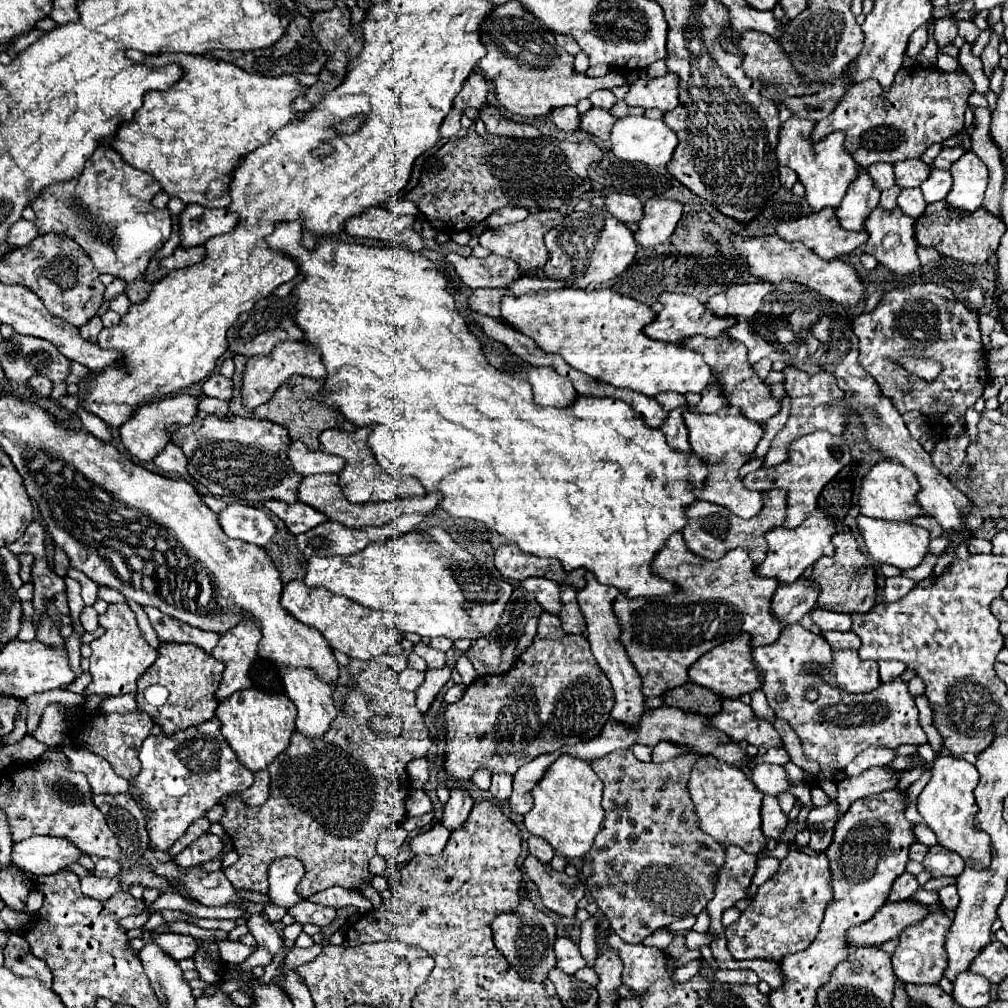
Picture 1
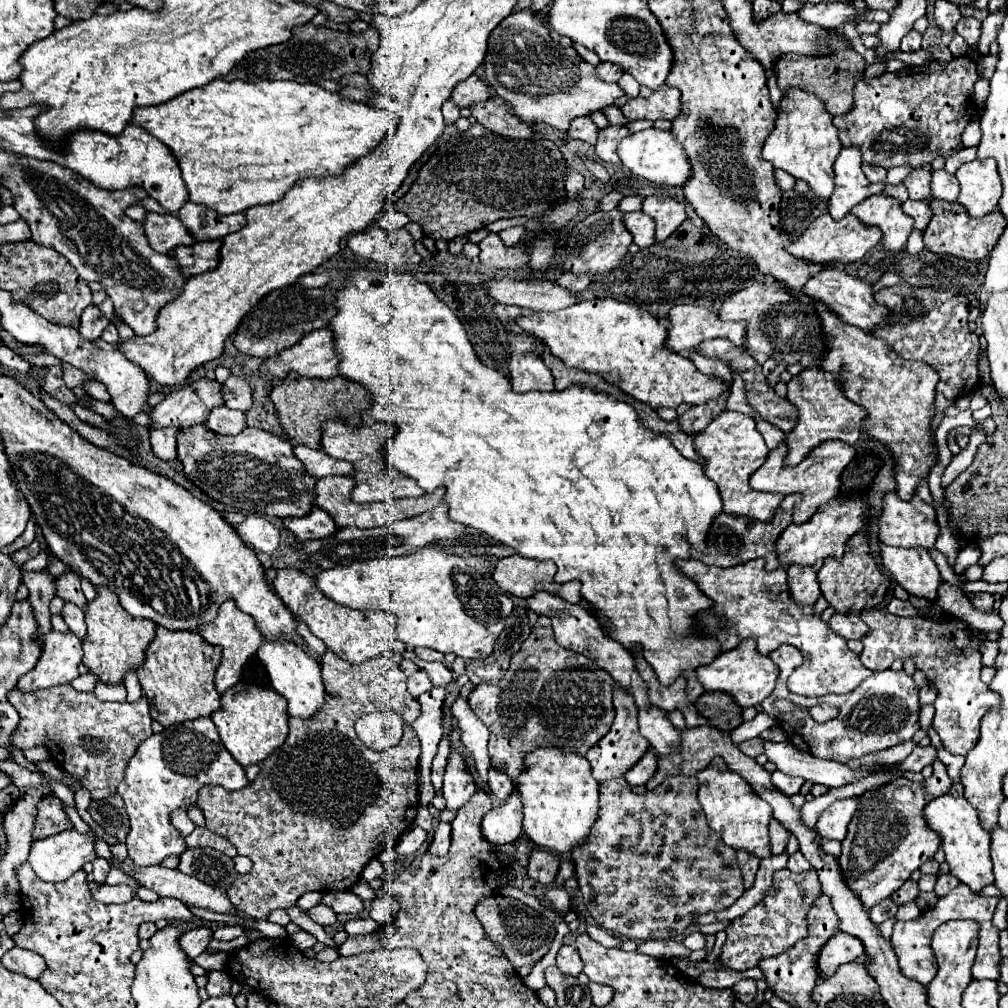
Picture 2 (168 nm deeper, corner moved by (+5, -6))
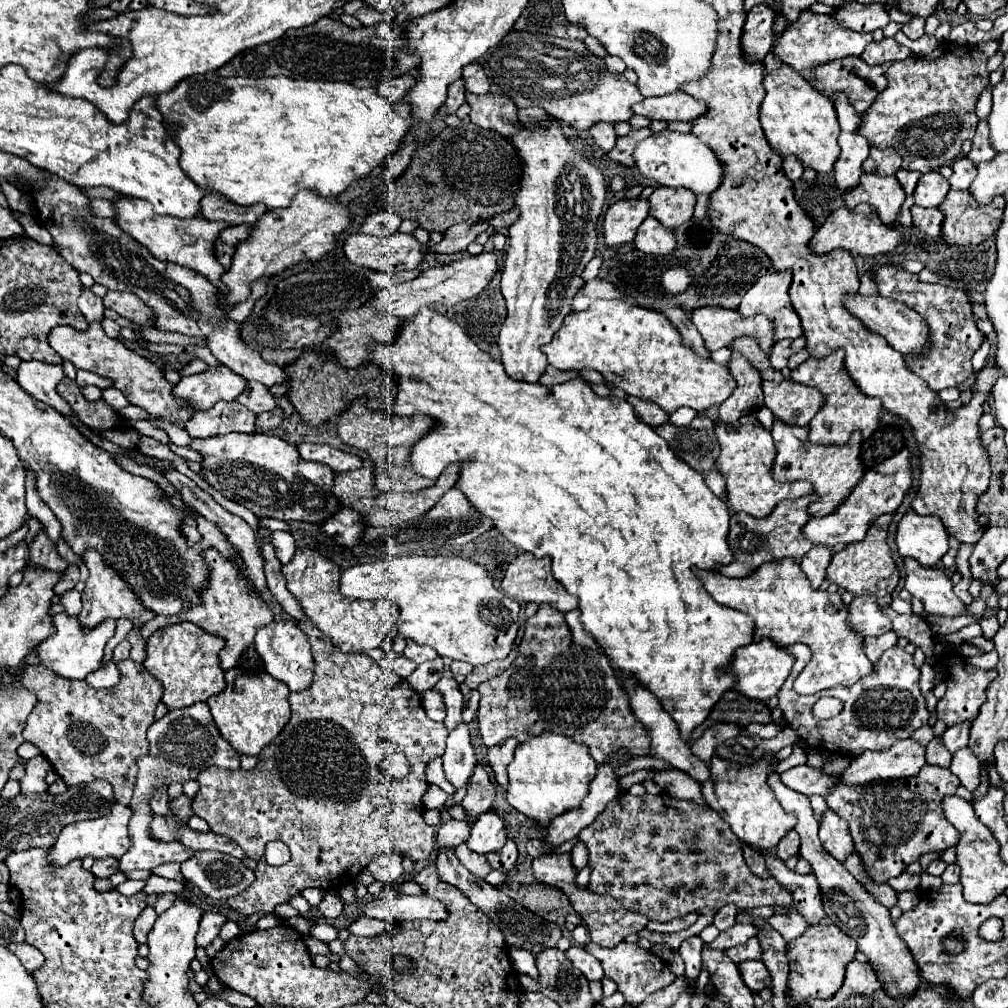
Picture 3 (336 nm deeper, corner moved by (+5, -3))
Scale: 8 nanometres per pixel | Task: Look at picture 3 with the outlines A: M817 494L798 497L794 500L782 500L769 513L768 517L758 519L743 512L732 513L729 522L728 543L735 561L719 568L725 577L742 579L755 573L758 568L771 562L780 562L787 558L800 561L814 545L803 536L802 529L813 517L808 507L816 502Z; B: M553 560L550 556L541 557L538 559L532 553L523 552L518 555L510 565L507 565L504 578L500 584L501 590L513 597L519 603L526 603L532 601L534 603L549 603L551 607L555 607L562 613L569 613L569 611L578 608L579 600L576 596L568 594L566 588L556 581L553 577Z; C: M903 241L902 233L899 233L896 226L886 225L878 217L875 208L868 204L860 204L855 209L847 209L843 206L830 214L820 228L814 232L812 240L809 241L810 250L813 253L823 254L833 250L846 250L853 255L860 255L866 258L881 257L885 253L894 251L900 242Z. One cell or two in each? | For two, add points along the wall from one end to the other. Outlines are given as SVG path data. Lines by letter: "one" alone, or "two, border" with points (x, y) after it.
A: one
B: one
C: one

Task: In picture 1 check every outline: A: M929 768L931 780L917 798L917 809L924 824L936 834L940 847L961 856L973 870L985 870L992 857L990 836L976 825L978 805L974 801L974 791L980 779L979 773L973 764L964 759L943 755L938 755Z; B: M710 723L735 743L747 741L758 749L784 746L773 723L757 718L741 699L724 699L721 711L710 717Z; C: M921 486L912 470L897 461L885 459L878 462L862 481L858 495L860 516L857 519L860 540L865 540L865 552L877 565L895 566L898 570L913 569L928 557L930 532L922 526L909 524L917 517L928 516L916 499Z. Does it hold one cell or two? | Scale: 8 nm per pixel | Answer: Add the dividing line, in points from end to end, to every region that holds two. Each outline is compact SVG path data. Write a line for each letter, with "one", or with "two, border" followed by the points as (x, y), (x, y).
A: one
B: one
C: two, border (861, 515), (878, 520), (906, 521), (908, 523)

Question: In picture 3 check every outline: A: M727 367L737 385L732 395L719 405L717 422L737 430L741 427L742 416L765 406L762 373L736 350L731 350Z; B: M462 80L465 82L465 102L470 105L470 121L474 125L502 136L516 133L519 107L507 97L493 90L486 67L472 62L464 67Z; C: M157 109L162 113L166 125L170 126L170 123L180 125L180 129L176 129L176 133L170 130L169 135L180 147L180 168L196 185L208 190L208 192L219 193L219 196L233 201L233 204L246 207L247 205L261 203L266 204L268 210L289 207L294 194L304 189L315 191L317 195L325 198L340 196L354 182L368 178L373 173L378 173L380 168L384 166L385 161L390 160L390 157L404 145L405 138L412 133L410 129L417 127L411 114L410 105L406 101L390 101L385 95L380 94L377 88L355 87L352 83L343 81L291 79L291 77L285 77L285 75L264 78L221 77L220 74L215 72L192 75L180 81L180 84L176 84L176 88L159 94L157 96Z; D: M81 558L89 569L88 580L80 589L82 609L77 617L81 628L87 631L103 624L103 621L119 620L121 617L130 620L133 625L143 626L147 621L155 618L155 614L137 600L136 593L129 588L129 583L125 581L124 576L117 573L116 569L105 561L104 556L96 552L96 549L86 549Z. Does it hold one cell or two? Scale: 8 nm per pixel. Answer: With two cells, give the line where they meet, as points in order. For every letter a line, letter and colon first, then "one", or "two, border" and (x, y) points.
A: one
B: two, border (493, 90), (483, 94), (466, 92)
C: one
D: one

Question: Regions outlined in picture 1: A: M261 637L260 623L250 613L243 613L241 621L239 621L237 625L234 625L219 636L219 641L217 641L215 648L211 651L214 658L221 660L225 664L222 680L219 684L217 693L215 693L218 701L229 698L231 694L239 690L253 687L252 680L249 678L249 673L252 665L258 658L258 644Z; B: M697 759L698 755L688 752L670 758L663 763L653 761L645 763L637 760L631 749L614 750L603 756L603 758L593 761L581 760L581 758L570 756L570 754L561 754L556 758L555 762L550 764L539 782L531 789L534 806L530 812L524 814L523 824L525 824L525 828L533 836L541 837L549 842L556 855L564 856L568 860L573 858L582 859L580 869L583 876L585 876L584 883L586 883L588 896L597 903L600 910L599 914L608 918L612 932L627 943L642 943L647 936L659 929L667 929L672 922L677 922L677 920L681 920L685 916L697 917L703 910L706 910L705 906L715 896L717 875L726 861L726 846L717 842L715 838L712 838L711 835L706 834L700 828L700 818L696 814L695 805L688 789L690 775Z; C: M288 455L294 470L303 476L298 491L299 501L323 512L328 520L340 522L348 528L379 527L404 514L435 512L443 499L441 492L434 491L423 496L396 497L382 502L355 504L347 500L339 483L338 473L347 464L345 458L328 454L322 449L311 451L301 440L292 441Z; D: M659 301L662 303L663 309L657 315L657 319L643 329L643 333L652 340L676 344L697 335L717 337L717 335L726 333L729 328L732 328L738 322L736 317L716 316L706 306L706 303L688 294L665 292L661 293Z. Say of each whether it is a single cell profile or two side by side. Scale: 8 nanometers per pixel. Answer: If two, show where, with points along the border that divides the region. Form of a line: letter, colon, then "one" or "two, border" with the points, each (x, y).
A: one
B: two, border (591, 761), (590, 765), (603, 785), (601, 806), (604, 815), (592, 845), (582, 858)
C: two, border (337, 473), (321, 472), (303, 477)
D: one

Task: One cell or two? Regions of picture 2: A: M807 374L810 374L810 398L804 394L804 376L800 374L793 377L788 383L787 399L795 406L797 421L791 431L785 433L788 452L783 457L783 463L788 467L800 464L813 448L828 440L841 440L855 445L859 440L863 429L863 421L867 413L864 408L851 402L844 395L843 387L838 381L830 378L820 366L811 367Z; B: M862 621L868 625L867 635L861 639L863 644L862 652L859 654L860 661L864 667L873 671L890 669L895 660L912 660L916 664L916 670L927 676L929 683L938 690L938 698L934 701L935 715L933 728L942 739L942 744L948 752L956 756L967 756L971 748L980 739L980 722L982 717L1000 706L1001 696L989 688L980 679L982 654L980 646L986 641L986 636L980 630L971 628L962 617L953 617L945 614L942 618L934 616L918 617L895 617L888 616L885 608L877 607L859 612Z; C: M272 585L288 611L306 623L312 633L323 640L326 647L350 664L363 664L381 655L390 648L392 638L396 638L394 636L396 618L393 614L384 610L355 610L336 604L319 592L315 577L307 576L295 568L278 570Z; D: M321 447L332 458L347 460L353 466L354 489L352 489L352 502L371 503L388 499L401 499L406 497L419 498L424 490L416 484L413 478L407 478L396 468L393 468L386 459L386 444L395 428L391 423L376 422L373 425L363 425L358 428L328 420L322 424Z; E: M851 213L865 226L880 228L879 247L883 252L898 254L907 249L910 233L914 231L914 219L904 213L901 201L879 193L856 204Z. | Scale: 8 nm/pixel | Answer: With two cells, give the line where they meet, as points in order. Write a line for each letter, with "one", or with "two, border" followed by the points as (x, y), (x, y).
A: one
B: one
C: one
D: one
E: one

